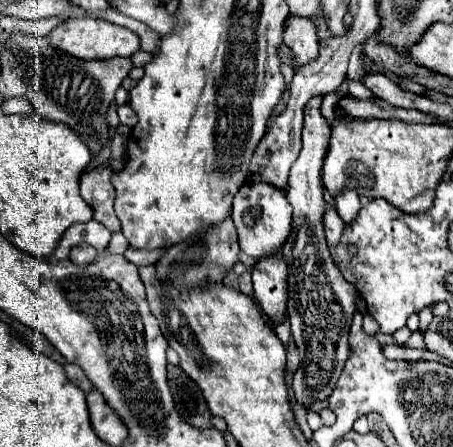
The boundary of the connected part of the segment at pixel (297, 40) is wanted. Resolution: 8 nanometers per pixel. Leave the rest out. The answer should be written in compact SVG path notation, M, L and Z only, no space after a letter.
M289 16L283 32L283 44L289 46L293 54L295 68L313 62L319 56L319 40L315 34L315 24L309 18Z

